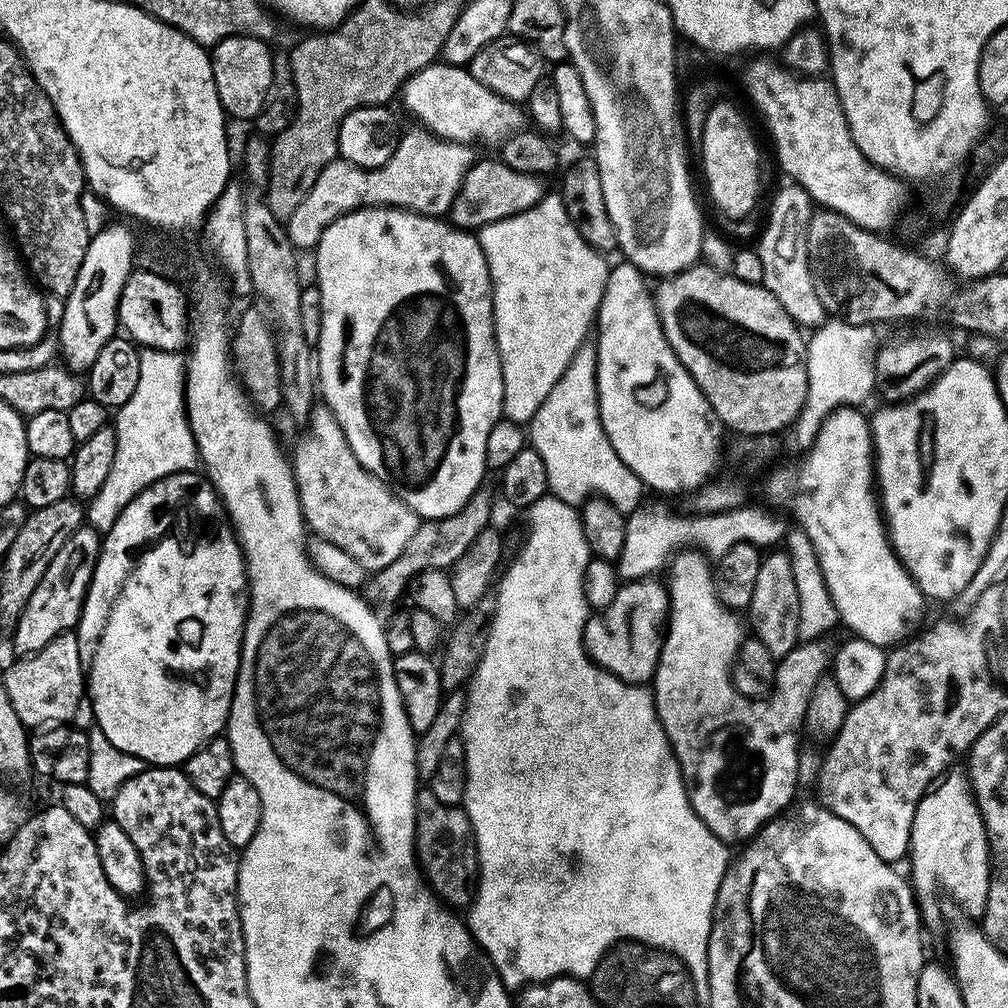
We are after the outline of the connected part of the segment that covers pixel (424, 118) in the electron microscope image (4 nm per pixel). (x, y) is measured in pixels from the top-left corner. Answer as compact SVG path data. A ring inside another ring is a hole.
M437 62L418 70L410 79L404 81L398 93L398 100L434 136L441 140L453 140L459 144L475 145L475 140L484 144L503 145L515 132L525 131L526 112L515 100L507 100L494 90L482 86L468 72L467 67L458 64Z

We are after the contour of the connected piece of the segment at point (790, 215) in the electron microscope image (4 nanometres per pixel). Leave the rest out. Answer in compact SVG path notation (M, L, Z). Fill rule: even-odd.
M788 182L785 185L772 200L772 209L768 212L768 225L760 236L760 244L758 243L764 279L762 287L770 290L774 298L778 298L782 310L786 310L786 314L790 314L792 321L801 329L815 330L826 320L826 313L814 290L808 261L806 234L814 205L808 192L799 184Z

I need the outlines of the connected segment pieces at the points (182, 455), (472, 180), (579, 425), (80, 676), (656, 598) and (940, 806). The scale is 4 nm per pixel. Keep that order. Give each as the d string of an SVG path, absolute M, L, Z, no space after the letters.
M145 348L141 351L138 362L138 386L135 387L130 402L126 402L126 406L122 406L115 413L114 427L118 442L118 454L114 454L114 467L110 469L110 475L102 485L102 490L98 490L98 494L86 508L87 523L97 532L107 534L114 526L118 514L122 514L122 510L126 510L129 502L142 490L146 490L146 486L150 486L170 474L190 472L197 467L196 443L188 425L188 414L184 406L185 371L186 360L180 352L163 352L153 348Z
M499 158L477 159L462 178L460 193L452 203L451 223L465 230L479 230L490 222L522 214L522 210L530 210L530 206L534 206L544 197L546 194L544 183L541 177L534 174L522 174L518 170L510 170L510 166L506 166Z
M589 336L582 342L582 345L579 346L578 350L575 351L574 358L571 359L570 366L567 367L567 370L562 374L562 378L554 384L553 390L550 390L550 394L546 396L546 401L538 408L535 412L535 416L528 423L528 440L531 444L531 447L534 447L538 450L538 454L542 457L542 462L545 463L546 467L546 476L547 484L549 488L549 493L559 498L560 501L564 501L567 504L573 506L583 505L585 501L591 496L602 496L605 497L608 501L613 502L614 506L618 507L620 513L625 516L632 515L643 503L642 500L642 491L644 491L644 485L636 474L620 458L618 458L617 452L612 446L610 446L610 440L606 437L606 432L602 428L601 414L598 410L598 398L597 398L597 348L596 348L596 339L595 337Z
M75 631L55 636L42 650L31 656L20 656L17 664L5 670L2 682L14 706L14 714L25 729L40 730L45 726L75 726L87 729L93 723L92 701L88 698L84 666L80 663Z
M663 579L621 583L614 602L589 615L588 625L584 627L584 648L598 667L605 668L624 683L647 685L656 674L669 615L668 589Z
M949 770L935 786L928 789L914 810L910 834L910 883L916 893L918 907L925 925L936 928L940 924L940 904L935 892L941 888L960 903L960 908L972 918L983 917L986 898L994 869L988 865L990 849L988 831L972 794L972 781L967 771Z

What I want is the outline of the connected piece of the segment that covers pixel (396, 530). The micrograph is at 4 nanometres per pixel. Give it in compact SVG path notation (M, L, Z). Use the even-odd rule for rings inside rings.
M317 403L303 428L304 433L296 444L294 475L307 531L313 537L327 538L334 542L334 546L346 550L346 554L353 558L358 558L364 568L375 570L390 566L390 562L394 562L402 554L402 550L406 550L406 542L414 538L414 530L418 530L421 517L410 510L406 502L397 498L377 476L364 469L358 458L354 458L354 450L350 450L350 442L346 442L346 434L342 434L342 426L338 426L338 418L334 418L327 404Z

